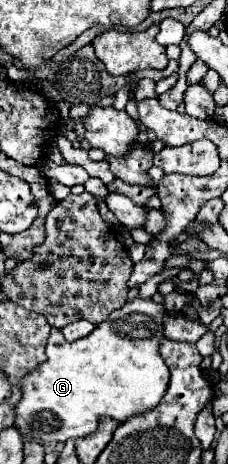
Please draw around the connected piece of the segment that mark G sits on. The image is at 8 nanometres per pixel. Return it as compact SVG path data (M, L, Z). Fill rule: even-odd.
M134 299L124 307L110 313L110 317L96 325L96 329L72 343L68 343L60 329L52 327L46 345L48 361L34 369L26 379L22 379L22 399L16 405L16 427L24 437L50 441L68 441L94 433L98 429L100 417L112 417L118 423L132 419L134 415L154 409L164 397L170 371L160 359L160 341L164 339L164 305L152 303L152 299Z

